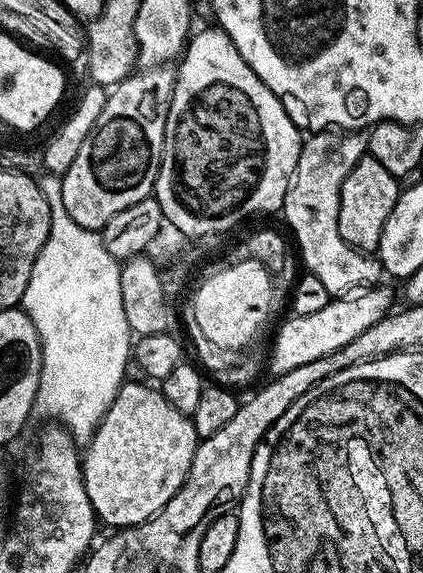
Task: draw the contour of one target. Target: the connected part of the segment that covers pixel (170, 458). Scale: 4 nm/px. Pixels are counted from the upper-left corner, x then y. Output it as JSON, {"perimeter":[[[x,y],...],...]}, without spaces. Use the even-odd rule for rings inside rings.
{"perimeter":[[[128,380],[120,387],[108,413],[101,419],[91,440],[86,443],[81,457],[83,482],[89,495],[89,503],[96,518],[102,524],[104,521],[107,525],[115,525],[111,527],[141,525],[161,512],[165,503],[169,503],[169,499],[173,499],[173,495],[181,487],[193,463],[195,446],[201,440],[188,414],[177,411],[177,407],[173,407],[173,403],[169,403],[169,399],[165,399],[158,388],[139,381]]]}

